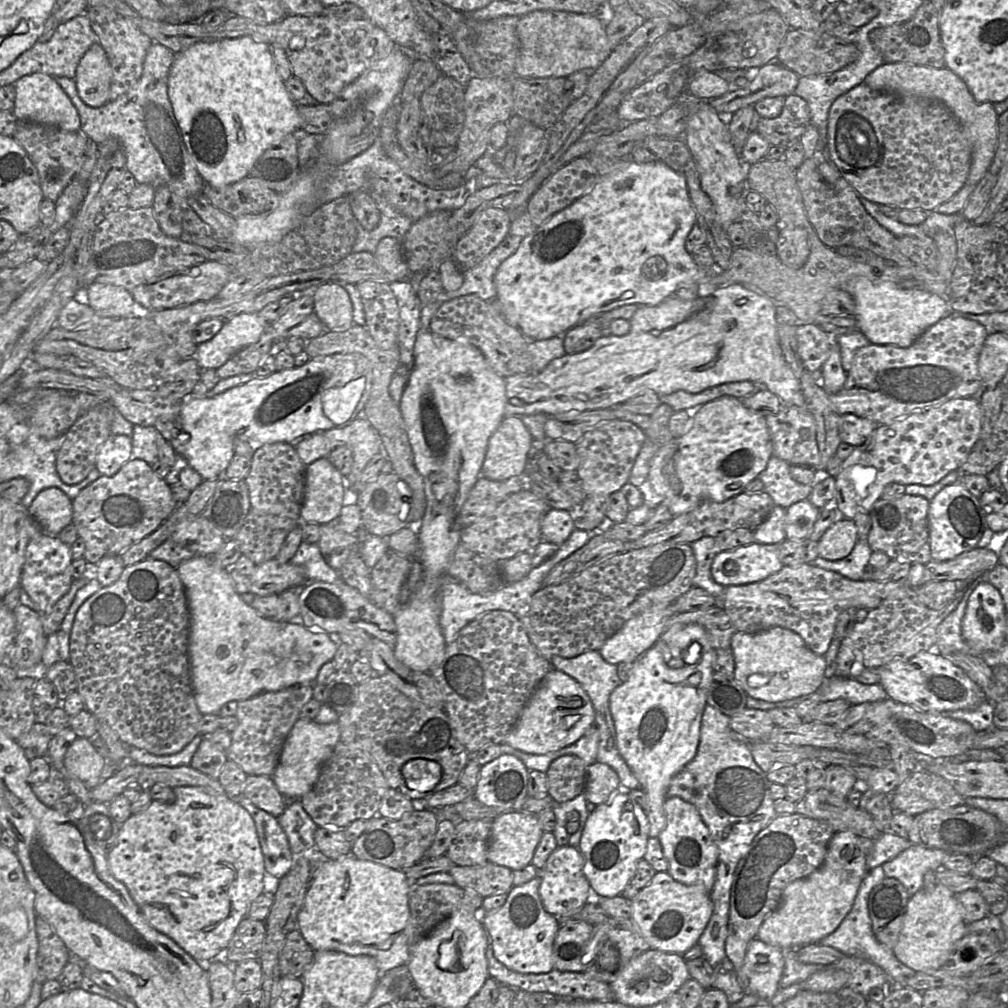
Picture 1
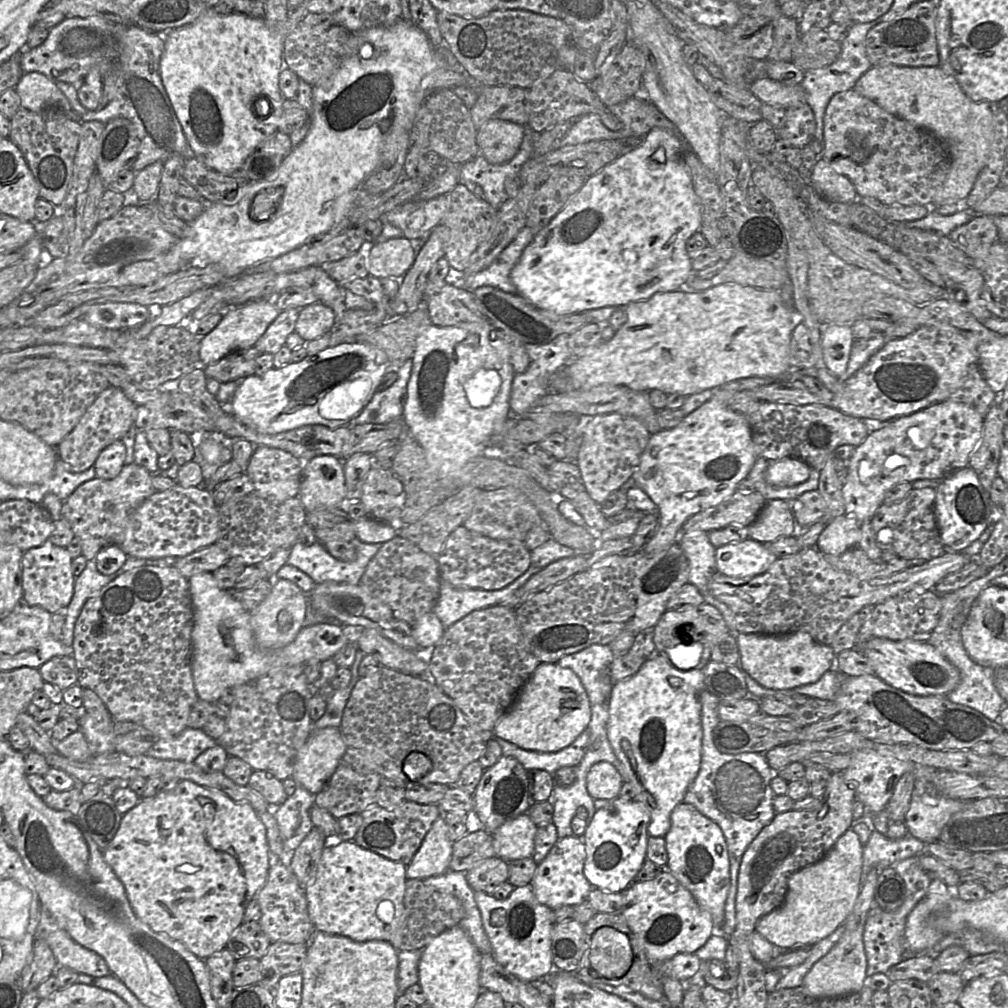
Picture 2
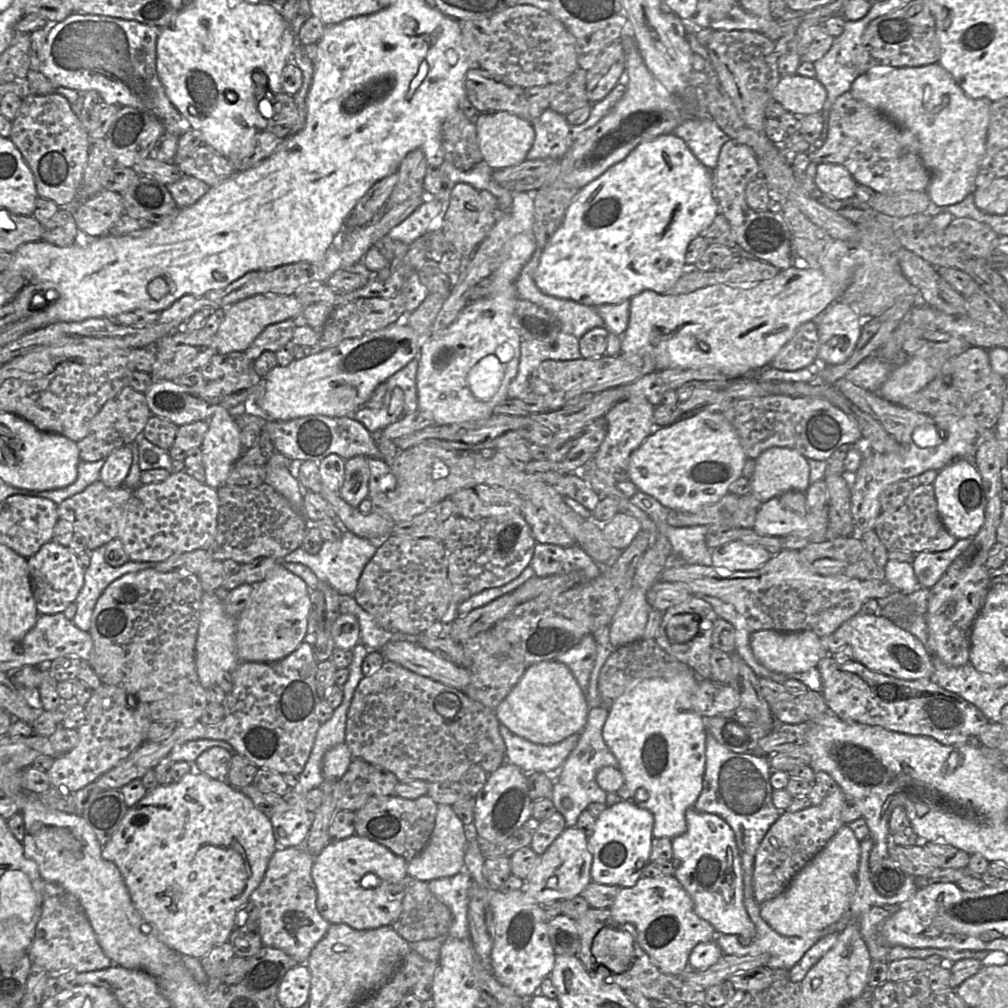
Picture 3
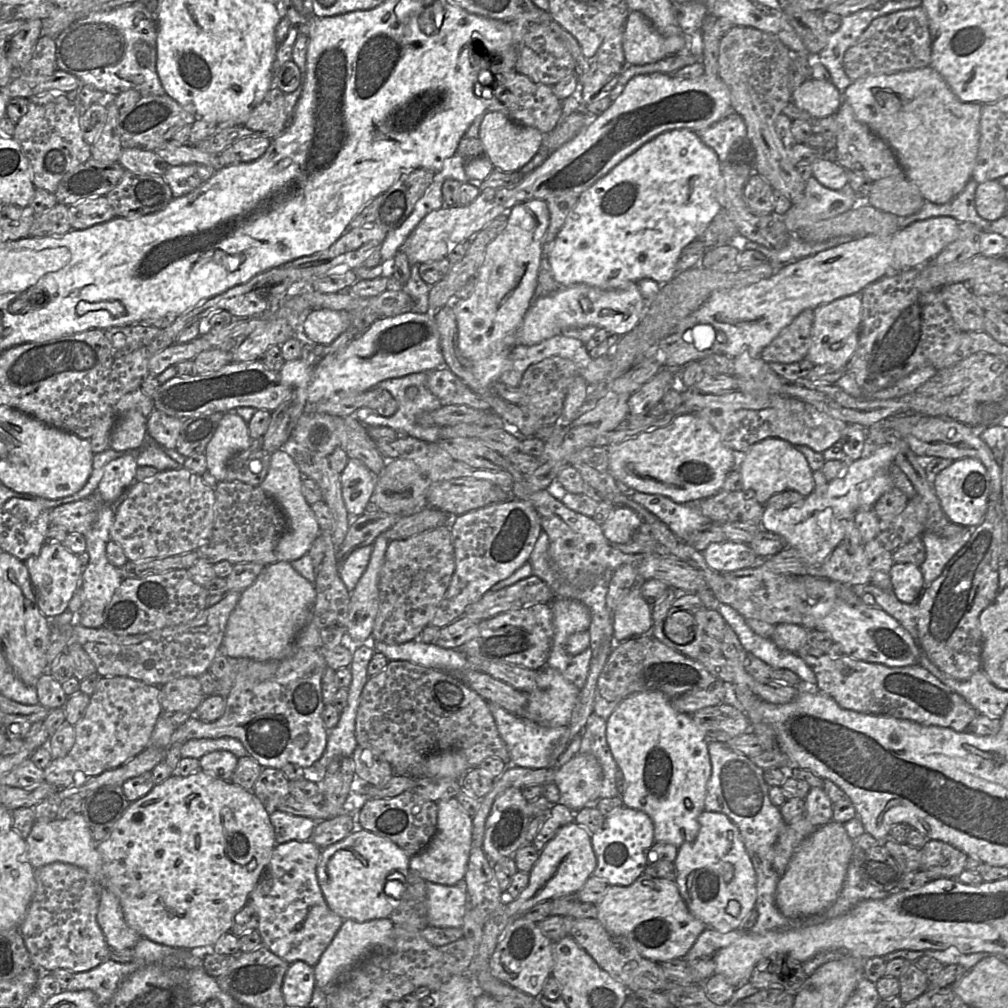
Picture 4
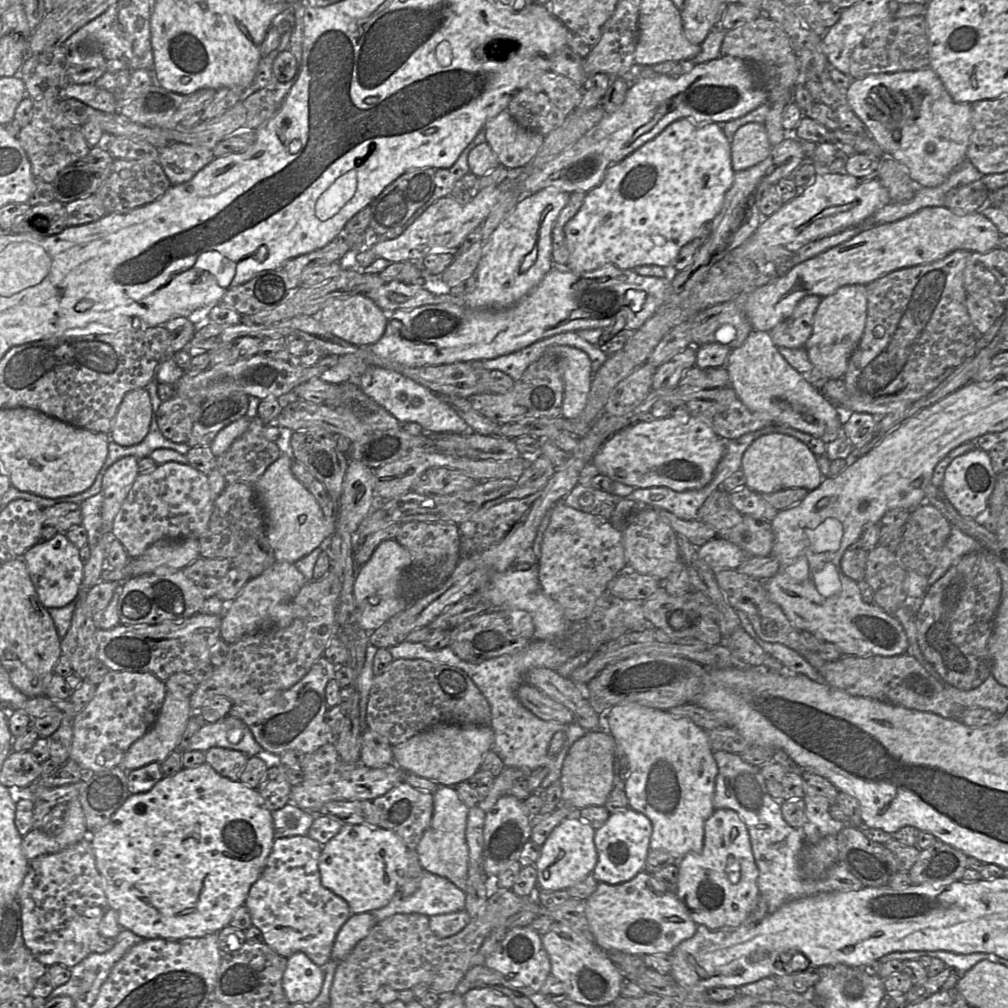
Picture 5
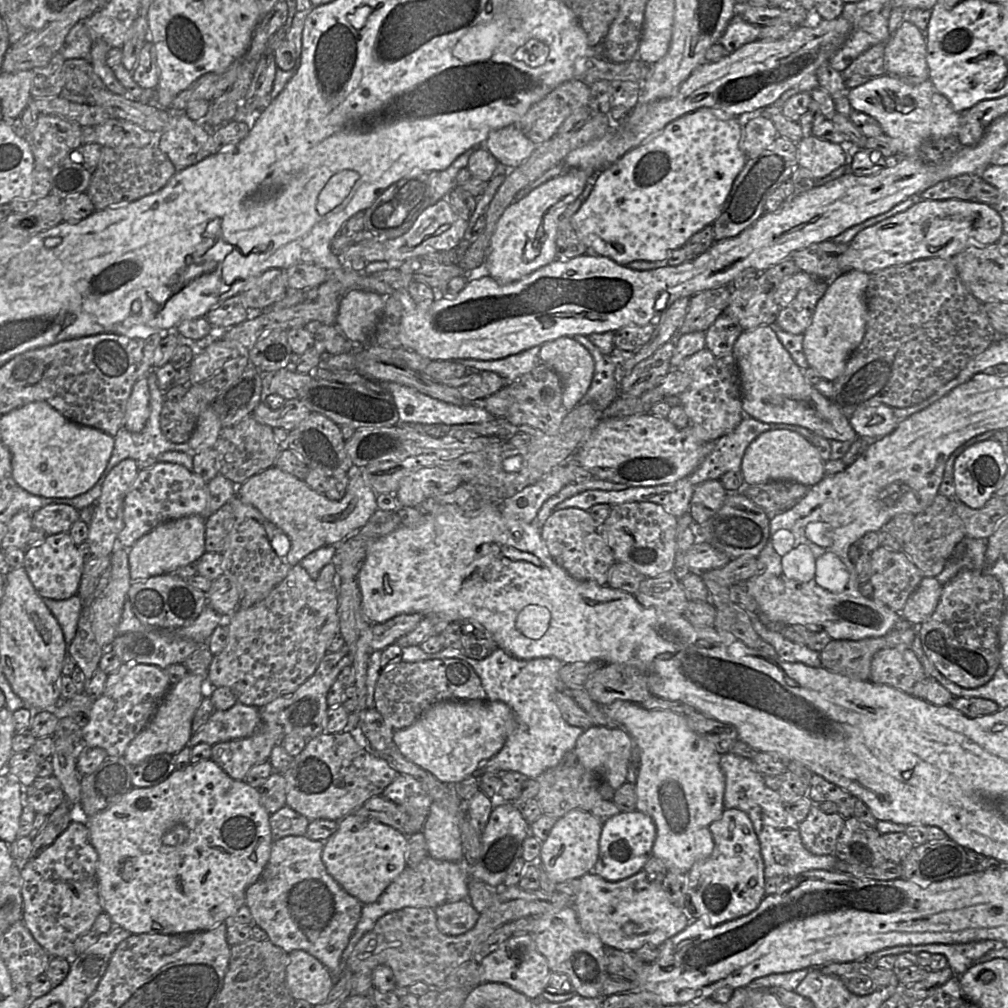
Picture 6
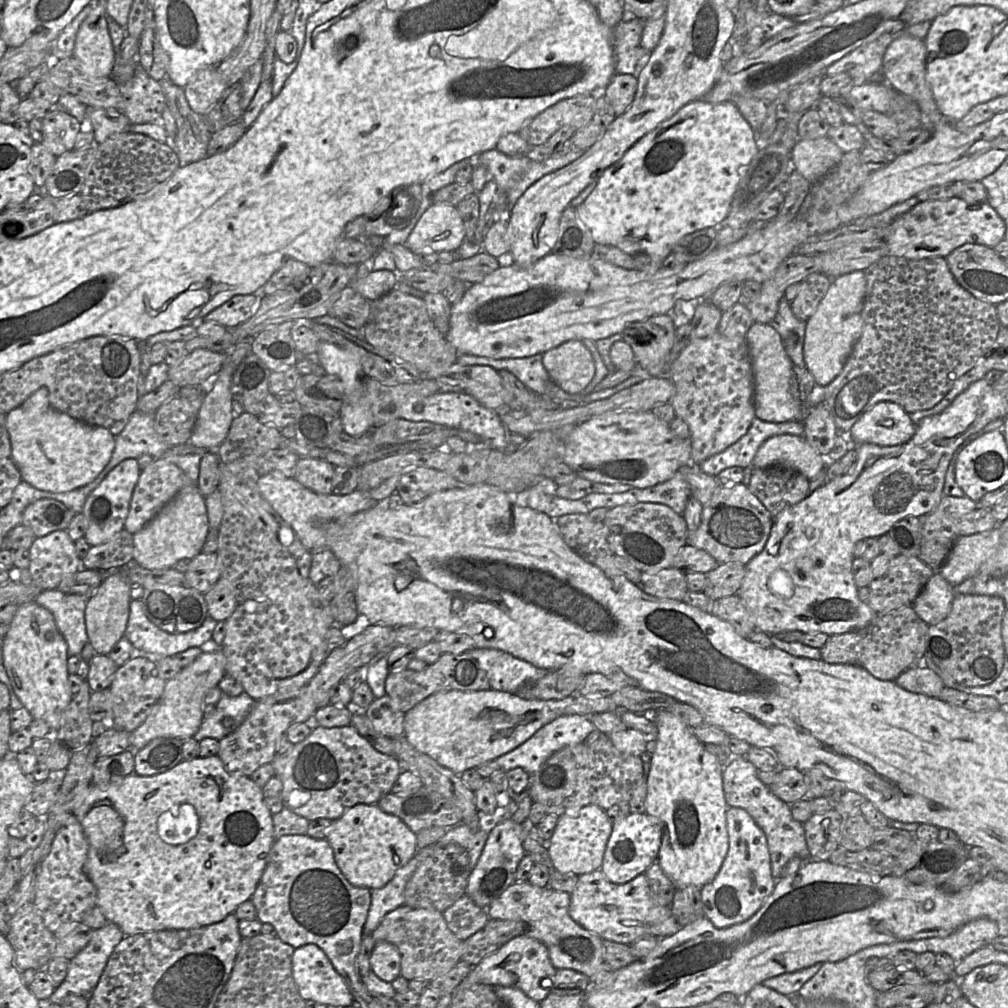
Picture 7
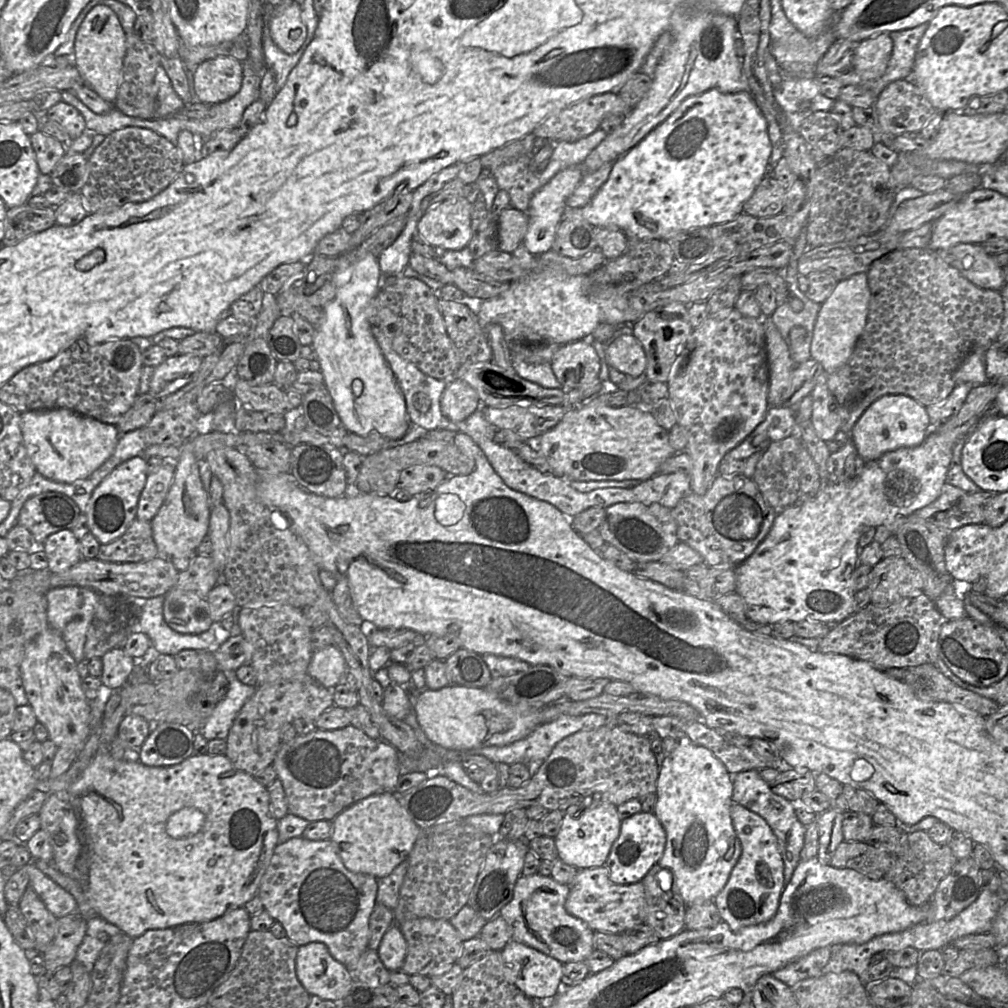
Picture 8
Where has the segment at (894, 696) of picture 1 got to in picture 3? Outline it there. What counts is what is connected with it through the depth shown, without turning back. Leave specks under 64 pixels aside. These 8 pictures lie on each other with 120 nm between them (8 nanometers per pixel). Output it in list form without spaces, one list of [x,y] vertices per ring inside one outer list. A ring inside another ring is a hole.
[[[859,612],[840,628],[844,631],[847,645],[852,649],[854,660],[868,669],[903,680],[932,678],[934,666],[931,654],[918,638],[885,616]]]

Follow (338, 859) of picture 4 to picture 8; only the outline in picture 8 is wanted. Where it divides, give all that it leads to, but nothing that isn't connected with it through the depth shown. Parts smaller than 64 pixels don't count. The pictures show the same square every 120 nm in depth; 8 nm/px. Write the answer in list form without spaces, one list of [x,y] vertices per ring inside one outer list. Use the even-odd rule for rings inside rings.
[[[385,792],[370,795],[340,812],[331,821],[329,840],[349,871],[379,879],[407,859],[421,830],[400,805],[397,793]]]

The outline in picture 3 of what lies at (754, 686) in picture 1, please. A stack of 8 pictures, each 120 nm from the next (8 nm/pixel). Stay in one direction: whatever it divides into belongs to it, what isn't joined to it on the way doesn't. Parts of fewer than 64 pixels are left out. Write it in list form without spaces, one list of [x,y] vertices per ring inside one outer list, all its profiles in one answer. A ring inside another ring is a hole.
[[[758,630],[750,634],[750,646],[758,663],[766,669],[778,673],[800,673],[816,667],[826,657],[821,638],[812,631],[781,632],[776,630]]]

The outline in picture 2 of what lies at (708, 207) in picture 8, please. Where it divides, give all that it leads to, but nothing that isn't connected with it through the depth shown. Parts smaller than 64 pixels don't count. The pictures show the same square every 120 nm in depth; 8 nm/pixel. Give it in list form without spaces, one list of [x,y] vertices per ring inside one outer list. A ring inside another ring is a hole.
[[[653,128],[642,140],[634,142],[613,162],[607,164],[599,172],[590,176],[584,186],[567,202],[560,212],[534,236],[531,243],[524,249],[519,261],[511,271],[511,280],[517,288],[518,294],[523,296],[534,306],[566,315],[585,312],[606,306],[625,307],[631,302],[645,300],[659,292],[670,292],[682,289],[694,271],[692,259],[686,252],[686,241],[701,225],[701,205],[693,189],[690,172],[683,161],[682,140],[662,129]]]

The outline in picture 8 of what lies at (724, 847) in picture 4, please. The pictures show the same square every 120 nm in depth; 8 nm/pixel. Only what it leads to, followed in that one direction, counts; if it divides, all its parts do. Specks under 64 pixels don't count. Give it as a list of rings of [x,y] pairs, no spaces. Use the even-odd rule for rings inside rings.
[[[732,803],[731,819],[742,852],[723,889],[714,897],[722,921],[732,929],[763,924],[777,912],[786,885],[784,863],[777,838],[767,822],[744,806]]]

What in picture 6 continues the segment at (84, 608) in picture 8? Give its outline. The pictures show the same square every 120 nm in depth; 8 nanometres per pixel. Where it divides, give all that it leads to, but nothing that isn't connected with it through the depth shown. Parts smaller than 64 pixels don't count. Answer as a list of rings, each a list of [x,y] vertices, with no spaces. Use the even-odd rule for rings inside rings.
[[[76,594],[65,600],[54,600],[54,599],[45,598],[43,599],[43,602],[46,604],[48,609],[51,611],[51,613],[54,615],[59,625],[61,626],[61,629],[64,635],[64,641],[66,644],[66,654],[67,654],[67,648],[73,641],[76,634],[77,624],[78,624],[78,620],[79,620],[79,616],[82,608],[81,599]]]

